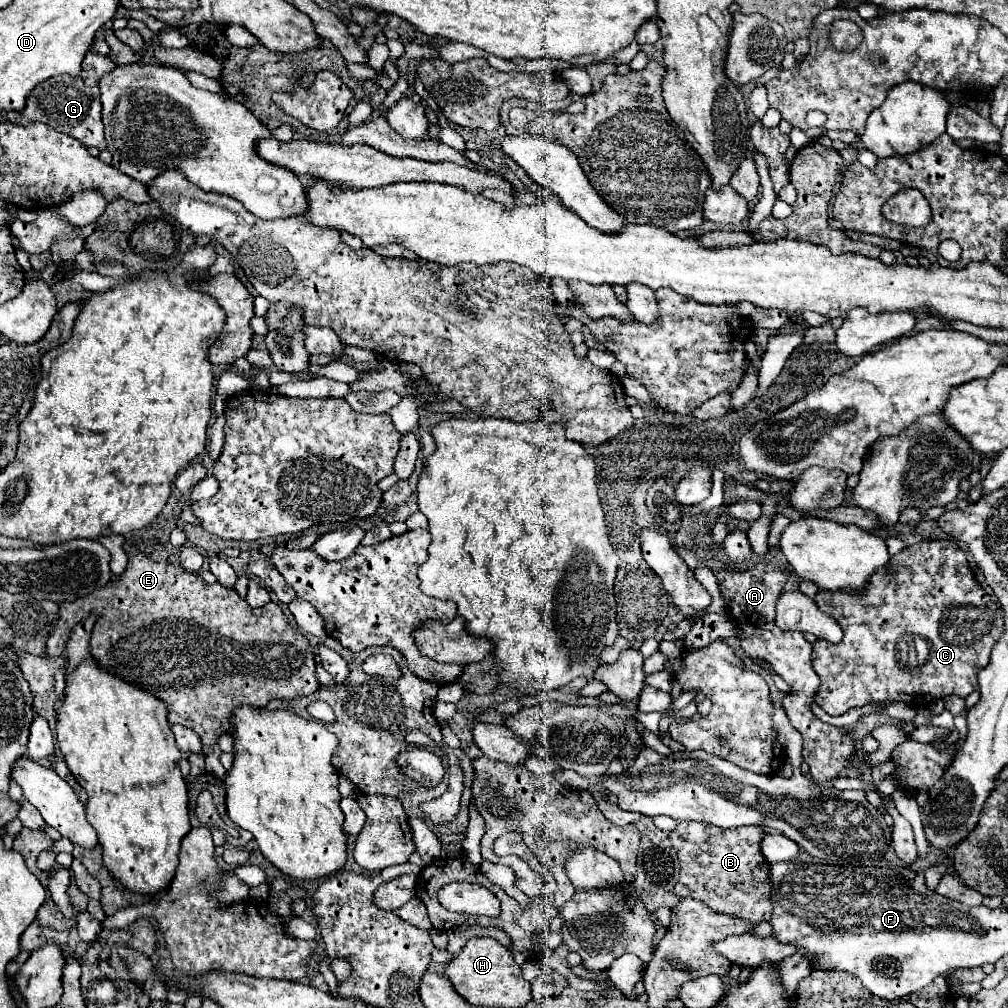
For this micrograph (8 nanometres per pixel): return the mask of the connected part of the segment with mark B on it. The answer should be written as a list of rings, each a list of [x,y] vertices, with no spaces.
[[[683,821],[669,833],[681,863],[681,875],[675,885],[679,899],[691,897],[703,901],[717,913],[749,919],[753,923],[769,921],[771,917],[771,881],[769,863],[761,855],[761,827],[721,829],[715,825]]]

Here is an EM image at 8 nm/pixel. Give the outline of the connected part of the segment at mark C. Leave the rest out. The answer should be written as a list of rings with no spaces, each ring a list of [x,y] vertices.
[[[945,539],[945,541],[921,541],[921,543],[915,543],[911,547],[905,547],[903,551],[899,551],[897,555],[891,557],[889,569],[877,569],[877,573],[873,573],[873,577],[869,579],[869,589],[865,589],[865,593],[825,593],[825,589],[819,589],[819,593],[815,595],[817,607],[823,613],[831,615],[841,625],[845,635],[843,635],[843,641],[837,645],[833,645],[829,641],[817,641],[813,645],[813,669],[821,679],[815,703],[823,711],[827,711],[829,715],[843,715],[849,709],[857,709],[857,707],[865,707],[865,705],[885,707],[885,705],[895,703],[895,701],[903,701],[907,705],[921,705],[921,703],[933,703],[933,701],[943,699],[947,695],[959,695],[965,699],[969,693],[979,689],[977,671],[989,663],[991,649],[1003,635],[1003,609],[995,599],[997,597],[993,593],[989,593],[981,585],[977,585],[965,553],[959,549],[959,545],[955,541],[949,541],[949,539]]]

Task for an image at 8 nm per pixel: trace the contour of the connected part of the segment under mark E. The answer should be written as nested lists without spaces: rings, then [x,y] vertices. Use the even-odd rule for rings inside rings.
[[[125,543],[125,553],[129,555],[129,563],[119,581],[77,601],[59,603],[59,623],[55,633],[47,639],[49,657],[61,657],[73,627],[89,613],[97,613],[99,619],[91,633],[91,655],[97,663],[105,671],[165,701],[169,723],[193,729],[203,745],[217,745],[219,737],[231,731],[233,713],[245,705],[261,709],[273,699],[289,701],[309,697],[319,689],[313,649],[307,637],[289,623],[285,611],[277,603],[271,601],[265,607],[253,609],[237,591],[229,591],[219,583],[209,585],[199,575],[185,573],[167,559],[151,559],[131,543]]]

